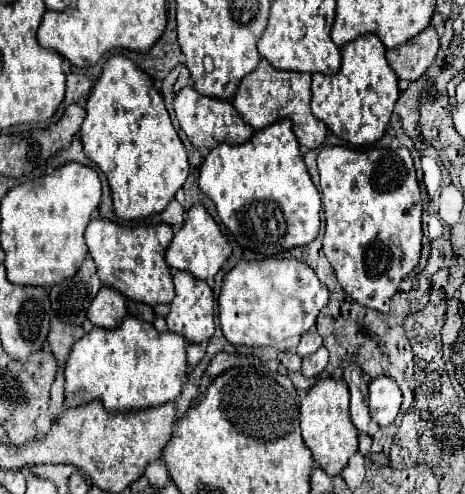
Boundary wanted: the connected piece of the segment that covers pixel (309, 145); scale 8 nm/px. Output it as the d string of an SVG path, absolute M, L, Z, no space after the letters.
M261 60L259 66L241 80L239 90L233 98L235 110L255 130L263 130L281 118L289 118L293 122L293 132L303 150L319 148L327 134L327 126L311 114L309 102L311 102L311 74L281 72L275 70L267 60Z

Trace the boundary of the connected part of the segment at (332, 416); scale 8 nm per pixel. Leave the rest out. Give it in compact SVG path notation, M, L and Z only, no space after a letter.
M335 378L317 380L317 384L307 392L307 396L301 400L301 406L299 406L303 442L311 450L313 460L319 464L319 468L323 468L331 476L341 474L347 460L357 452L359 432L351 426L347 406L349 406L347 384Z

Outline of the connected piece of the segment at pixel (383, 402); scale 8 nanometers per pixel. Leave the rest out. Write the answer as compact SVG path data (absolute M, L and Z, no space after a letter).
M377 376L369 384L369 410L371 420L379 426L387 426L395 420L401 406L401 390L399 386L387 378Z

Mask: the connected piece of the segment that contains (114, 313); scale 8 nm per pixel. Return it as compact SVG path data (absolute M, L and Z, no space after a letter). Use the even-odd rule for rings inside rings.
M107 286L99 290L87 314L87 318L95 326L107 328L107 330L117 328L125 316L127 316L127 300L123 298L123 294L117 294L117 290L107 288Z

